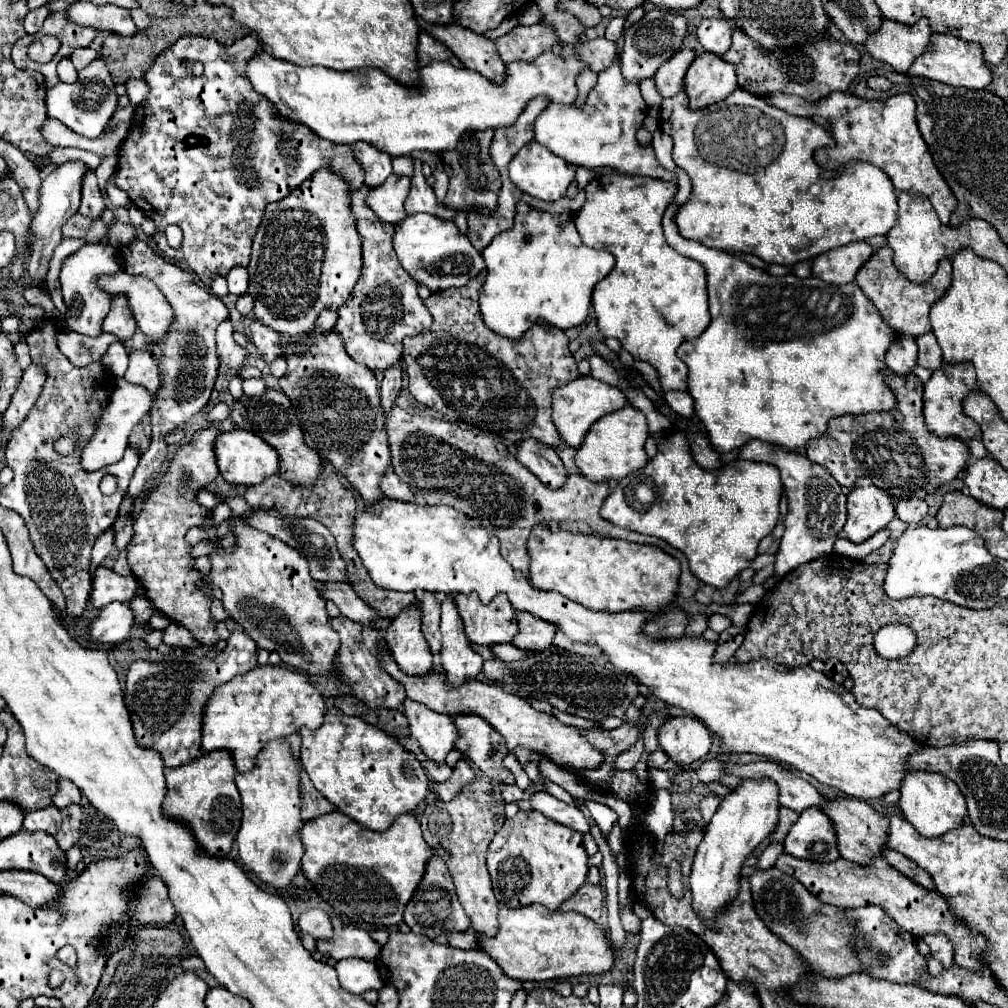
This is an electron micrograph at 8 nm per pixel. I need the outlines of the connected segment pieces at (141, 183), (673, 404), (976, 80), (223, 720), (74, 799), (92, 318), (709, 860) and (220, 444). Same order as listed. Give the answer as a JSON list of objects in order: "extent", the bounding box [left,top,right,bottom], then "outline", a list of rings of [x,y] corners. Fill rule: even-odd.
[{"extent":[117,34,363,286],"outline":[[[253,34],[239,38],[227,48],[203,36],[179,38],[147,68],[143,80],[149,86],[149,94],[137,106],[131,130],[119,148],[117,186],[127,192],[131,204],[155,222],[159,232],[153,238],[159,250],[171,260],[185,262],[205,286],[211,286],[217,276],[225,276],[231,268],[249,264],[251,240],[261,224],[263,208],[273,200],[283,200],[319,168],[331,168],[351,184],[351,190],[363,186],[363,170],[353,158],[351,146],[331,144],[307,126],[275,116],[269,100],[253,90],[245,76],[245,66],[259,50],[261,42]],[[193,62],[205,66],[203,76],[191,74]],[[169,224],[179,226],[183,232],[183,242],[177,250],[167,244],[163,234]]]},{"extent":[663,390,693,418],"outline":[[[675,390],[665,392],[663,400],[667,400],[667,406],[679,416],[685,416],[685,418],[693,416],[693,398],[687,392],[675,392]]]},{"extent":[909,34,993,90],"outline":[[[935,34],[929,50],[923,56],[919,56],[915,60],[915,64],[911,66],[909,76],[925,76],[929,80],[939,80],[943,84],[963,86],[969,90],[981,90],[981,88],[987,88],[993,80],[993,74],[991,74],[989,66],[985,64],[981,52],[983,52],[981,46],[975,42],[965,42],[965,40],[949,36],[949,34]]]},{"extent":[203,666,323,772],"outline":[[[257,666],[255,670],[219,686],[203,708],[203,752],[227,750],[239,772],[253,768],[259,750],[275,740],[295,734],[301,726],[315,730],[323,724],[323,696],[309,684],[307,676],[285,666]]]},{"extent":[53,778,81,810],"outline":[[[59,778],[59,780],[57,780],[57,786],[59,786],[59,790],[57,790],[57,794],[53,796],[53,804],[55,804],[59,810],[67,808],[69,804],[79,804],[81,792],[79,792],[79,788],[77,788],[73,782]]]},{"extent":[61,244,121,338],"outline":[[[85,244],[79,252],[75,252],[73,256],[69,256],[63,262],[63,270],[61,270],[61,290],[63,290],[63,300],[67,306],[65,312],[65,322],[67,328],[77,332],[77,334],[85,334],[85,336],[93,336],[97,338],[99,334],[103,334],[101,324],[103,318],[109,312],[111,306],[111,296],[105,294],[103,290],[99,290],[97,286],[97,278],[103,274],[115,274],[121,270],[121,262],[117,260],[117,250],[113,246],[103,246],[103,244]]]},{"extent":[689,780,777,928],"outline":[[[743,780],[739,788],[735,788],[727,798],[721,800],[719,810],[707,824],[705,836],[697,846],[689,878],[693,910],[707,924],[707,928],[713,928],[715,916],[721,914],[725,906],[737,898],[741,868],[747,856],[751,856],[751,852],[771,834],[777,820],[777,786],[769,780]]]},{"extent":[215,430,279,486],"outline":[[[231,430],[219,434],[219,438],[215,440],[215,456],[217,456],[219,474],[227,484],[251,486],[279,472],[279,454],[275,452],[275,448],[271,448],[257,434],[247,430]]]}]

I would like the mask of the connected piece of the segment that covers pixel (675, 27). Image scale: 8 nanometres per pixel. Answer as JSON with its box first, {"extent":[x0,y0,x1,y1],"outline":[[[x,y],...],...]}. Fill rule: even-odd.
{"extent":[619,8,687,80],"outline":[[[655,8],[645,14],[639,22],[635,22],[623,36],[623,52],[619,56],[623,66],[623,76],[627,80],[645,80],[653,78],[663,62],[667,62],[683,44],[683,36],[687,32],[687,20],[683,16],[673,14],[665,8]]]}

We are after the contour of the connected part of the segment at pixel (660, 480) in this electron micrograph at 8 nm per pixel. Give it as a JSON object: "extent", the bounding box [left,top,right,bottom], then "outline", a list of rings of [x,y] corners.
{"extent":[601,430,781,588],"outline":[[[679,430],[667,432],[657,446],[655,458],[647,462],[645,468],[625,476],[615,490],[607,496],[601,506],[601,518],[609,520],[627,530],[635,530],[641,534],[657,536],[671,544],[673,548],[681,550],[687,560],[691,572],[703,582],[713,588],[727,586],[741,570],[749,568],[757,556],[757,544],[765,538],[779,520],[779,500],[781,500],[781,478],[779,470],[771,464],[749,462],[749,460],[735,460],[729,466],[723,466],[715,474],[699,468],[689,454],[687,438]]]}

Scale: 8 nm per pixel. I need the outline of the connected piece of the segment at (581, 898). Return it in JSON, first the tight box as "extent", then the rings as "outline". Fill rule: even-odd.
{"extent":[561,882,605,920],"outline":[[[585,882],[569,900],[563,902],[561,910],[563,912],[579,912],[579,914],[585,914],[587,918],[591,920],[599,920],[601,918],[601,910],[603,910],[603,902],[605,902],[605,896],[603,896],[603,888],[599,884],[589,884]]]}

